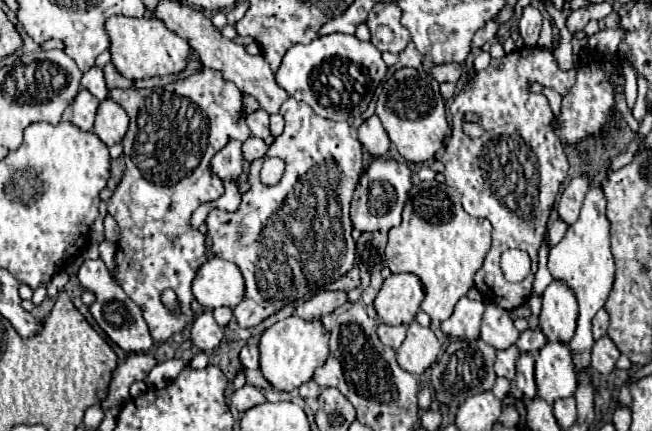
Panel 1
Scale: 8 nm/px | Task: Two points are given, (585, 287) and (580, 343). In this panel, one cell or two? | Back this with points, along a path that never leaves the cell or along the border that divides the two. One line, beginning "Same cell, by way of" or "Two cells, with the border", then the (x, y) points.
Same cell, by way of (585, 315)

